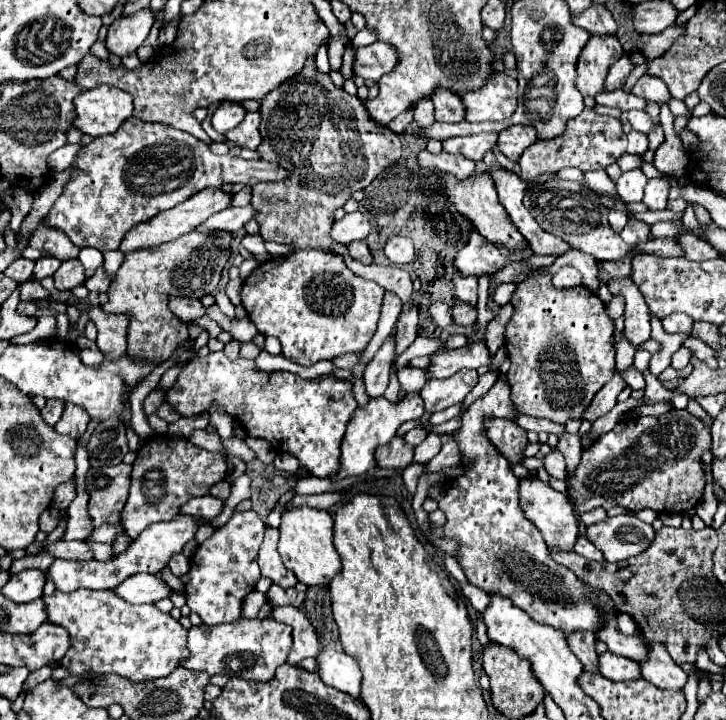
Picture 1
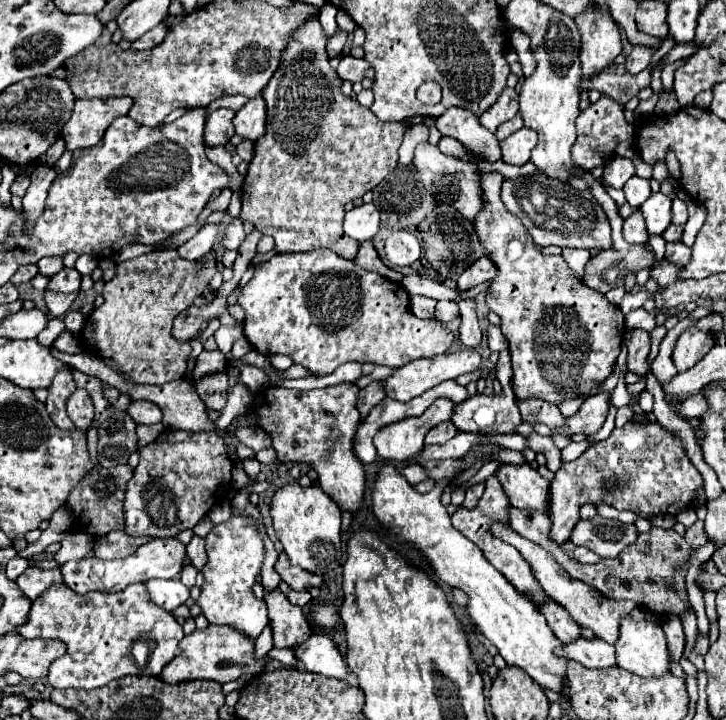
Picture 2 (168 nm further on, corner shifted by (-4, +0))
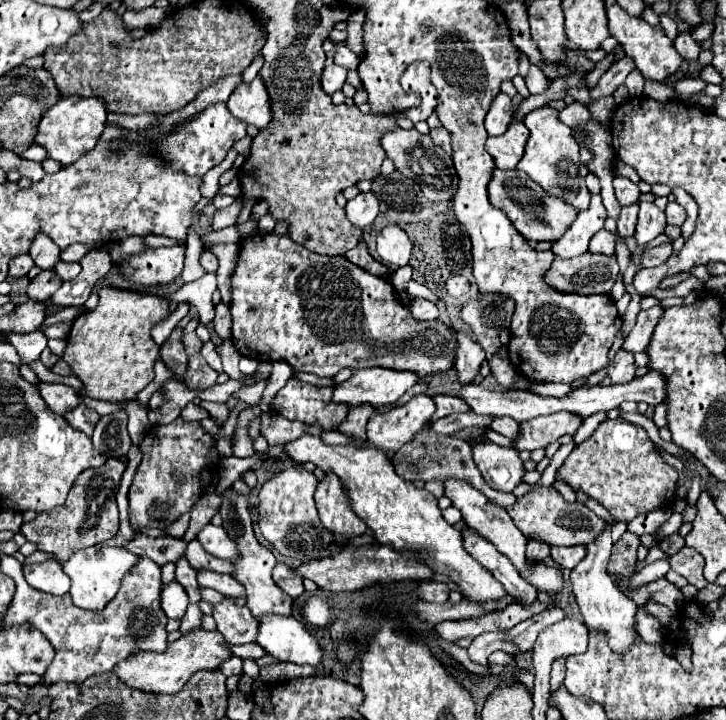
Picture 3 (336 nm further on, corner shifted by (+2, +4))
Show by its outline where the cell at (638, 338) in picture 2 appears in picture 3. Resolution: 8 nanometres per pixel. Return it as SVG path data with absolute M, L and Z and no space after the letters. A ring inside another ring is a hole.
M618 351L614 355L612 365L606 367L606 373L608 373L608 377L612 379L614 385L618 385L618 383L630 383L634 379L634 371L636 371L634 355L628 353L628 351Z

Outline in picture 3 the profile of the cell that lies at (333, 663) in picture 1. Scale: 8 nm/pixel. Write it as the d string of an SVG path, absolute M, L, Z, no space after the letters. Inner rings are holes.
M262 615L262 619L258 619L256 643L268 655L280 661L292 661L300 665L322 663L322 649L318 641L294 617Z

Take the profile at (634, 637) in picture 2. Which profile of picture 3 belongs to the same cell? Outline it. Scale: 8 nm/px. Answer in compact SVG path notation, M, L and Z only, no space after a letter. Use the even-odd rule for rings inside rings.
M606 523L606 531L602 531L602 535L594 539L594 543L586 545L586 557L582 559L582 563L578 563L578 567L570 571L570 581L586 627L590 631L606 631L610 647L618 653L624 653L636 639L634 615L638 607L632 599L620 593L616 583L608 577L606 565L610 561L610 555L612 555L612 539L610 539L610 525Z

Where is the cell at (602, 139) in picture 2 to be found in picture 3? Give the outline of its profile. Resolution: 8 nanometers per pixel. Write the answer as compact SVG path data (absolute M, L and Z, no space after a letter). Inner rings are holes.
M572 103L558 111L558 119L562 119L562 123L566 123L568 127L576 127L584 125L590 119L590 111L582 103Z

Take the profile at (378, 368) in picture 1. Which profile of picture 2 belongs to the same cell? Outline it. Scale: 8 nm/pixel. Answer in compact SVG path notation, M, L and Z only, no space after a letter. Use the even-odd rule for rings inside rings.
M378 379L378 381L372 381L368 387L360 389L360 395L358 395L358 411L362 417L366 417L366 413L384 399L384 381Z

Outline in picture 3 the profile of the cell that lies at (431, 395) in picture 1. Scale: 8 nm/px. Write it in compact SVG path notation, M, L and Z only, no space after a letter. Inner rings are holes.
M416 395L408 403L376 413L366 425L368 443L382 451L398 451L410 443L412 437L426 427L434 413L434 401L426 395Z

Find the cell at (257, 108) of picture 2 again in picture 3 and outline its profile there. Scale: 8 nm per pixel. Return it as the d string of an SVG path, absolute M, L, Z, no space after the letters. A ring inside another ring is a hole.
M256 75L252 83L240 83L232 91L232 95L228 99L228 109L236 119L244 121L246 125L264 129L272 117L268 97L270 95L268 95L260 75Z

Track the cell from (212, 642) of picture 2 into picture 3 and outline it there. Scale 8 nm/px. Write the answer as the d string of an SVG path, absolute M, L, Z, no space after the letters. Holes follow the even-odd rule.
M198 629L190 635L182 635L174 643L168 643L168 649L164 653L140 653L132 655L130 659L124 659L122 663L118 663L118 667L114 667L114 675L118 675L122 683L126 683L126 687L134 687L138 691L152 691L160 695L174 695L196 671L218 669L218 665L230 655L232 653L226 649L222 633Z

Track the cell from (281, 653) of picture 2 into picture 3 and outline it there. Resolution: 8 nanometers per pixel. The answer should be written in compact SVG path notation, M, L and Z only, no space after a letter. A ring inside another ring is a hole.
M248 643L248 645L230 645L230 651L240 657L240 659L260 659L266 655L266 651L258 643Z

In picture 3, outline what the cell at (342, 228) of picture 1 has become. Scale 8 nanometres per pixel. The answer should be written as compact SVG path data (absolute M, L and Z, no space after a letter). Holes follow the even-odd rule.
M368 191L368 193L360 193L358 197L354 197L352 201L348 201L348 205L346 205L346 215L348 215L348 219L356 225L356 227L360 227L360 229L364 229L364 227L368 227L368 225L372 225L372 221L376 219L376 215L378 215L378 197L372 193L372 191Z

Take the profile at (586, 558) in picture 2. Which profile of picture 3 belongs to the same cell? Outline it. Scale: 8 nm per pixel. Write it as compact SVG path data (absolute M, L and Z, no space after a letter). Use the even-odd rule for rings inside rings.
M574 545L574 547L552 547L550 551L550 557L554 559L556 565L564 567L564 569L572 569L576 567L582 557L586 555L586 549L584 545Z

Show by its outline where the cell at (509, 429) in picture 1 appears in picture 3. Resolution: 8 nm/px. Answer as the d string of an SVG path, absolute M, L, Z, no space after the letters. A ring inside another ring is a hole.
M436 395L434 397L434 403L436 403L436 411L434 415L430 417L430 423L434 423L434 419L442 419L450 413L460 413L460 411L470 411L470 407L458 399L458 397L450 397L450 395Z

